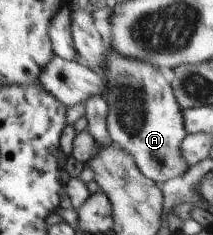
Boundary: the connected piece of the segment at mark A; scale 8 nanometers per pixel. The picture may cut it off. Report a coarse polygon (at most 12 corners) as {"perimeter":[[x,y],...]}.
{"perimeter":[[111,49],[113,144],[160,187],[190,167],[172,85]]}

